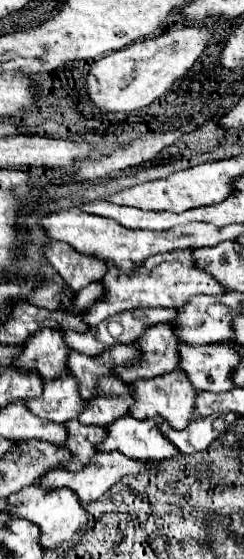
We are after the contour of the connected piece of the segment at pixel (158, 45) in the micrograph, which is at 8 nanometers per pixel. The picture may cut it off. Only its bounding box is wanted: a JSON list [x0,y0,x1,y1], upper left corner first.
[85,26,209,112]

